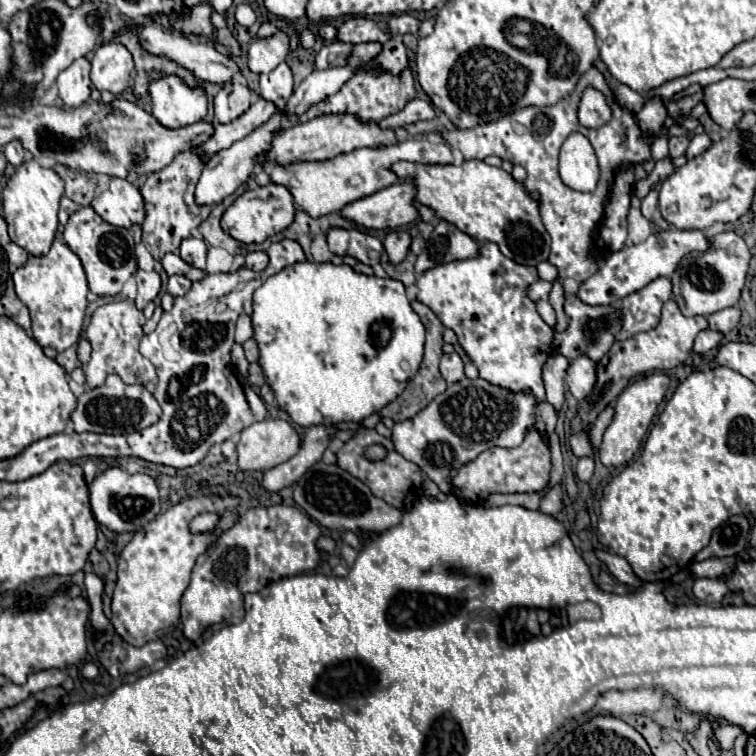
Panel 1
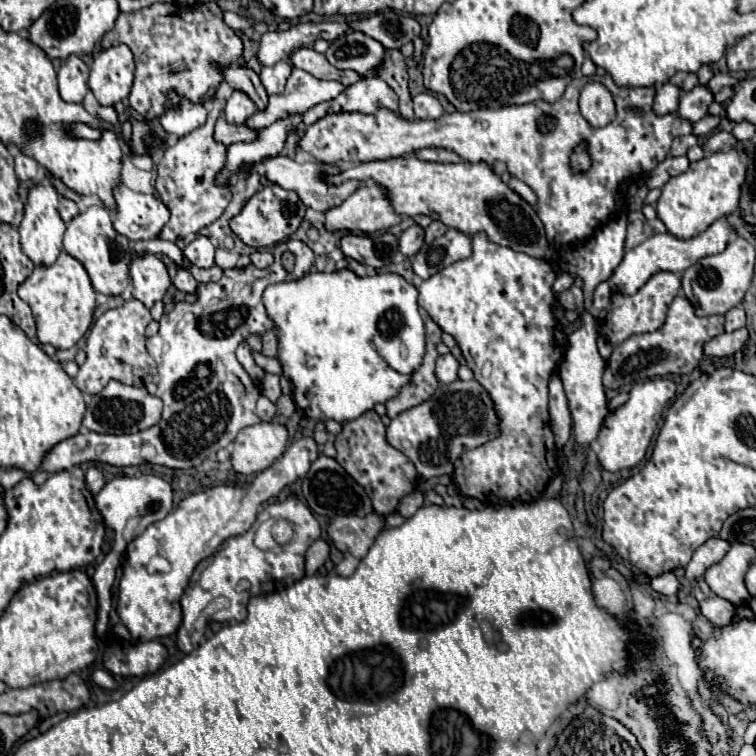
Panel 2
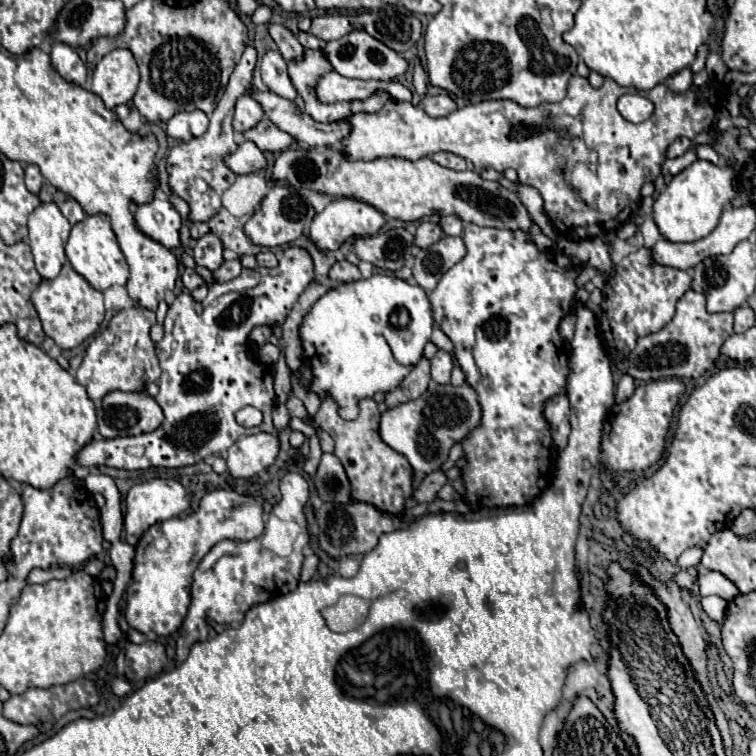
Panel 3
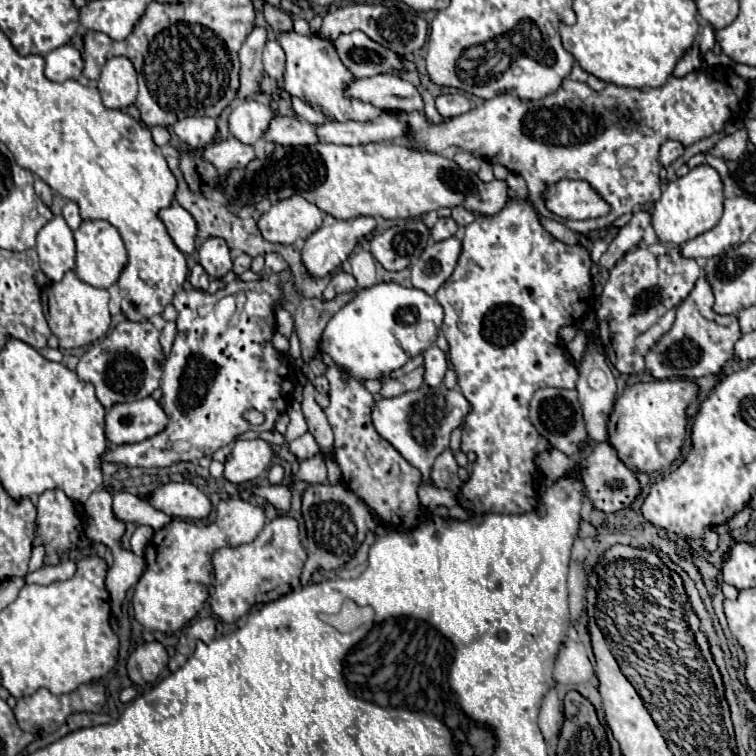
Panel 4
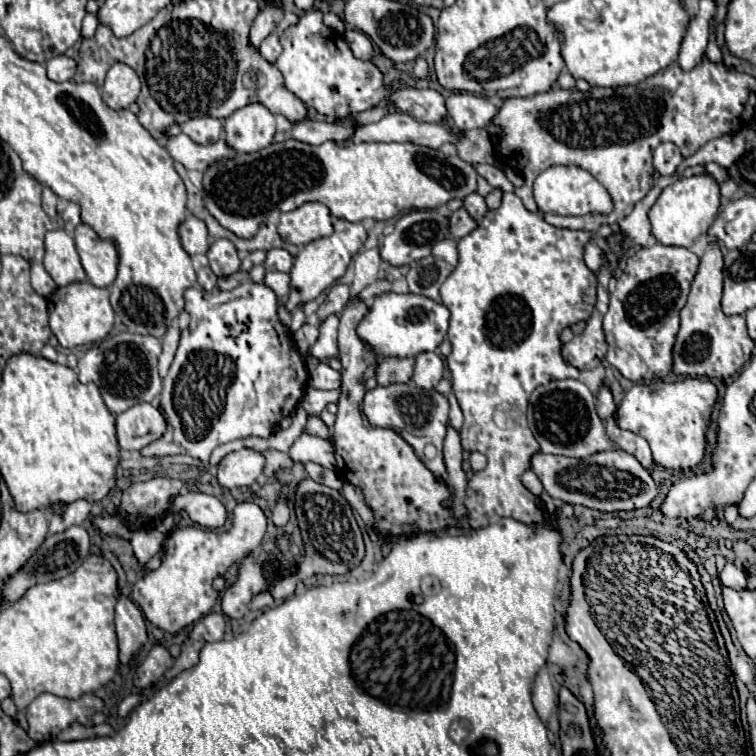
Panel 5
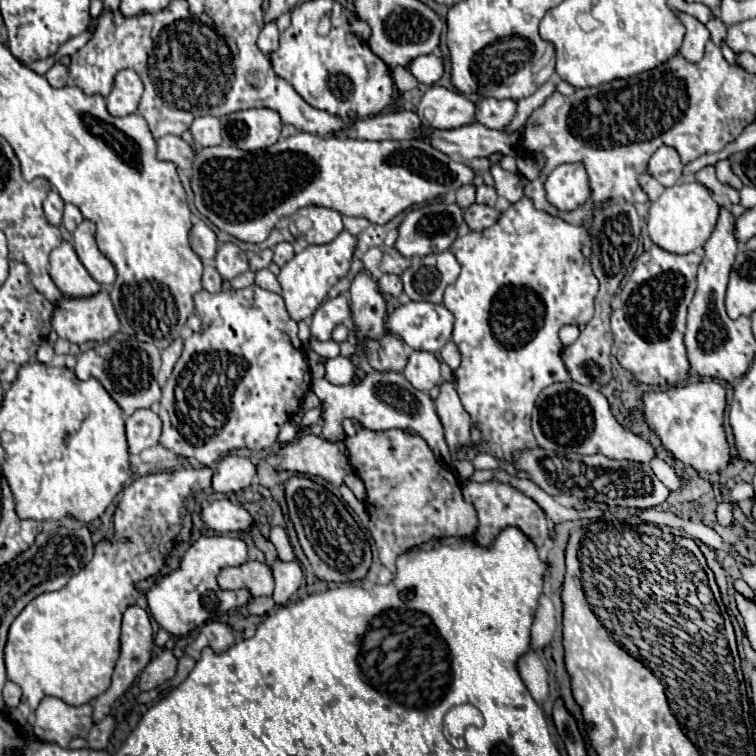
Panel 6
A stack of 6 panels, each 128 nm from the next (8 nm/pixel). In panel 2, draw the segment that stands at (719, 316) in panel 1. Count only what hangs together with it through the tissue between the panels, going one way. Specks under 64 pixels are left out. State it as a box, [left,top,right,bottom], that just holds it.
[726,306,746,332]

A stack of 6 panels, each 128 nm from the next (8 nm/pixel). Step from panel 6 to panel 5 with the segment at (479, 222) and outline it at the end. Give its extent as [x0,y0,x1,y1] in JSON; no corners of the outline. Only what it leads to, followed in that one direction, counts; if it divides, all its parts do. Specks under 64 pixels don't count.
[450,208,478,238]

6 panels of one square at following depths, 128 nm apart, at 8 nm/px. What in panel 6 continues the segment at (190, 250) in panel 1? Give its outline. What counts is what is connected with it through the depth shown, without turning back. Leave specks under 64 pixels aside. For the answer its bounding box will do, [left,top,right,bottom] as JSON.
[216,242,248,280]

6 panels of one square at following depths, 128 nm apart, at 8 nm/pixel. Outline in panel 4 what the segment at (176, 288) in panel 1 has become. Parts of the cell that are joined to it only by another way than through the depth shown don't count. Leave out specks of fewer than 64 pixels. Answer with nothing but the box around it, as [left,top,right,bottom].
[190,264,210,290]

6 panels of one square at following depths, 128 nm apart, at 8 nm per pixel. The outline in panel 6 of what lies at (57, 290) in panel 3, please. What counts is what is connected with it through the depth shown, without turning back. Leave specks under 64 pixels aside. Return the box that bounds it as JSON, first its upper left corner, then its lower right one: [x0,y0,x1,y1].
[52,290,120,344]

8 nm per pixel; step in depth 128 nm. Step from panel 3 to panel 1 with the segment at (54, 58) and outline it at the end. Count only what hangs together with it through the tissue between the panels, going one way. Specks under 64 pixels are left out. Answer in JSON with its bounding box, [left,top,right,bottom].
[58,58,92,106]

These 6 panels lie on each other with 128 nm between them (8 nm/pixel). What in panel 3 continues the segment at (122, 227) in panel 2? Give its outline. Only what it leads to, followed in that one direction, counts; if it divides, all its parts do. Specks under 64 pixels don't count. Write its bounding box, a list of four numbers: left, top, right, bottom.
[134,200,182,250]

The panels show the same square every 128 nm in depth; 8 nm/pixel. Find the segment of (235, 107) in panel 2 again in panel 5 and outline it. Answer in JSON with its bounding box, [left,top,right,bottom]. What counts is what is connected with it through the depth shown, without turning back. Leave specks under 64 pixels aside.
[224,104,274,152]

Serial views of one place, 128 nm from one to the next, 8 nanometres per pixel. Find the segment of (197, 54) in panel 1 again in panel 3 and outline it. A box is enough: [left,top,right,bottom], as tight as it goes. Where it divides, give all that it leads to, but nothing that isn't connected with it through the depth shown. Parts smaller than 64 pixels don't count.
[250,88,352,146]

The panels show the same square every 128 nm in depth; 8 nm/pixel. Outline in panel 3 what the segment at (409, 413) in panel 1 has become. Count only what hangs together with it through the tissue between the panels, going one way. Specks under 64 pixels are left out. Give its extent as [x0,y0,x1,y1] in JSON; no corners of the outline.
[386,358,430,408]

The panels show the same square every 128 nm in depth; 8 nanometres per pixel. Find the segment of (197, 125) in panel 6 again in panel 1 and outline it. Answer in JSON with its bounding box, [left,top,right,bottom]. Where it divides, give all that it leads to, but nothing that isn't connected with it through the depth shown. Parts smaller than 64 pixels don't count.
[150,76,206,128]

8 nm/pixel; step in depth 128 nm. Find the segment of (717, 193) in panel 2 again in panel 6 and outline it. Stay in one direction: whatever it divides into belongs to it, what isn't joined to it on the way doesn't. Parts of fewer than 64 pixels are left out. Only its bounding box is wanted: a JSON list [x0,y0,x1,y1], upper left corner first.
[646,182,720,254]

